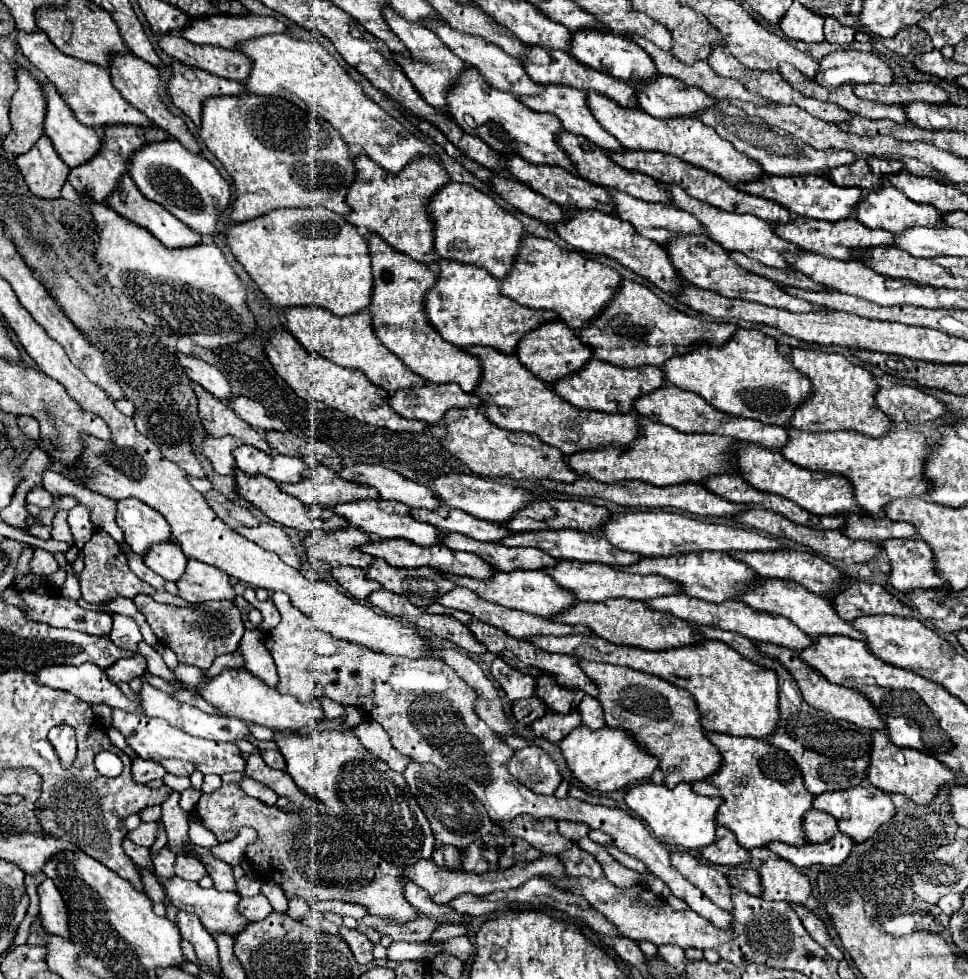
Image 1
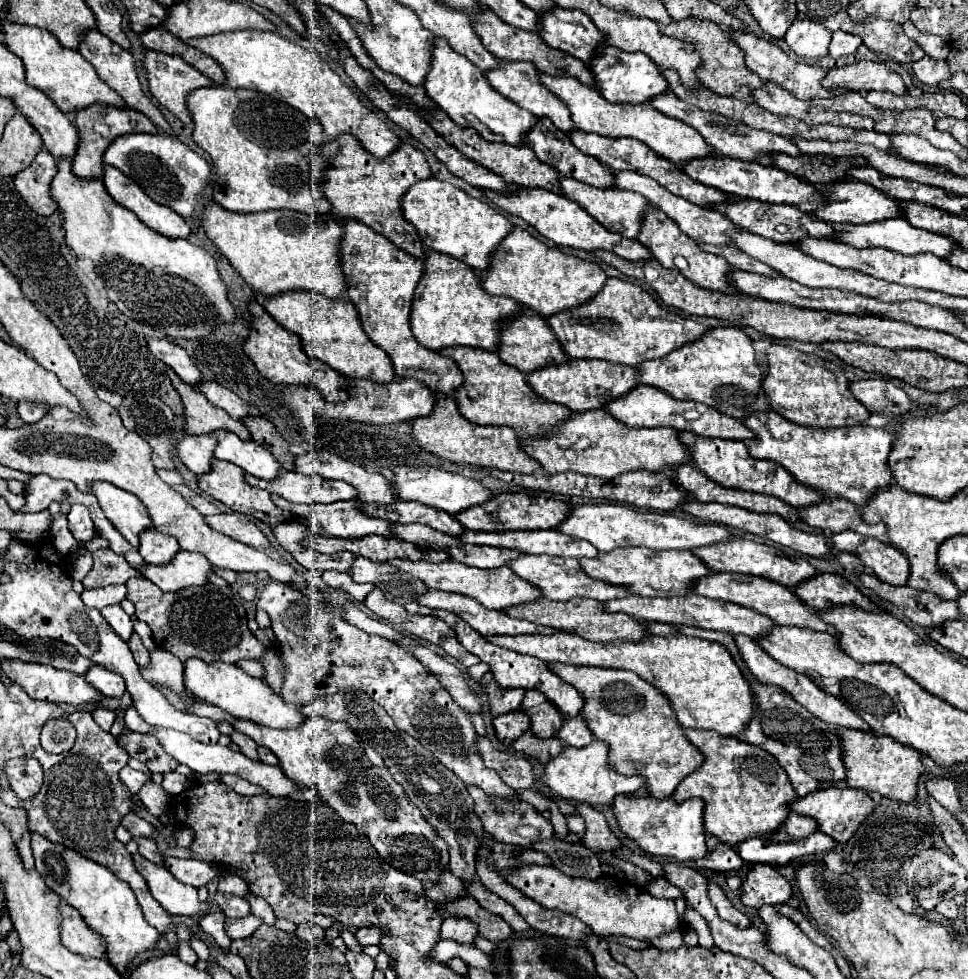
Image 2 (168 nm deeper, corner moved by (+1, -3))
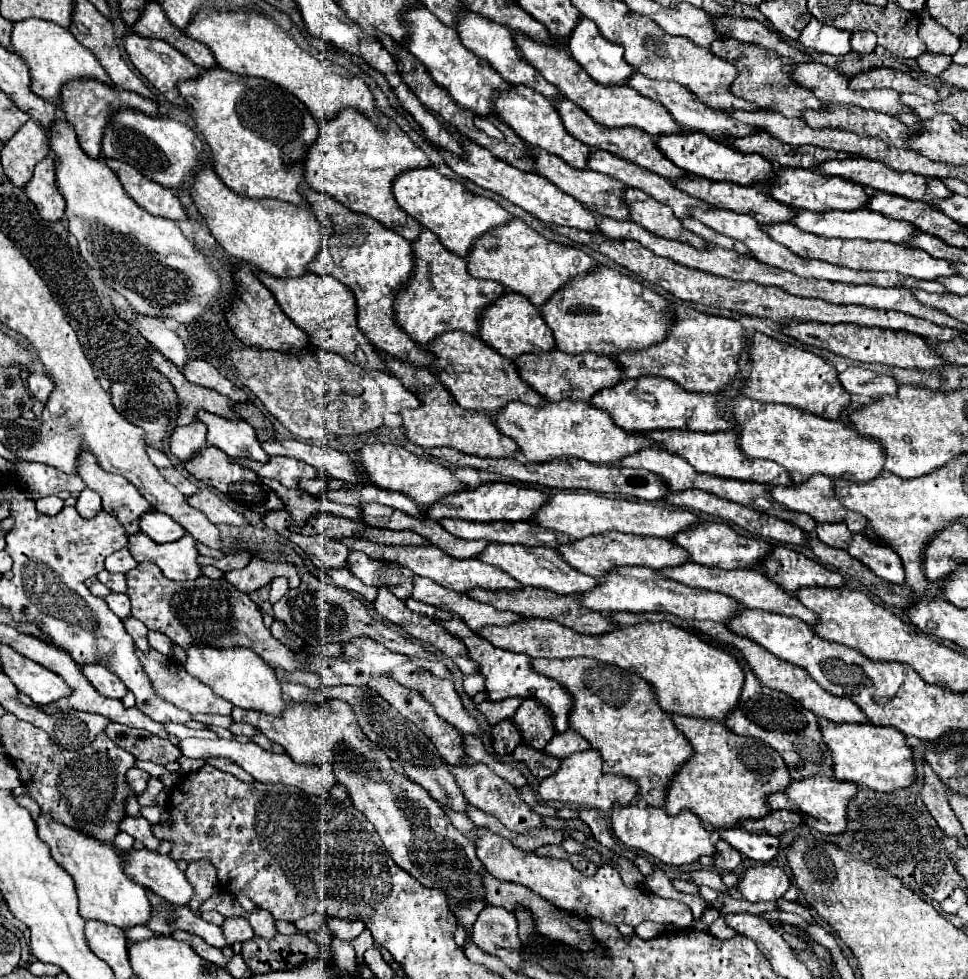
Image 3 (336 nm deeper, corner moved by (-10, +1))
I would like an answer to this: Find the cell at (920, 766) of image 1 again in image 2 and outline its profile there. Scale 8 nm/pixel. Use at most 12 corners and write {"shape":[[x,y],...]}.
{"shape":[[839,729],[845,783],[913,801],[921,753]]}

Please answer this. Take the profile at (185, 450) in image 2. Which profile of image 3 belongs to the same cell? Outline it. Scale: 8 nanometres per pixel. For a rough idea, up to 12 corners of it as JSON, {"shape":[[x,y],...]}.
{"shape":[[202,421],[176,427],[170,451],[182,461],[208,447]]}

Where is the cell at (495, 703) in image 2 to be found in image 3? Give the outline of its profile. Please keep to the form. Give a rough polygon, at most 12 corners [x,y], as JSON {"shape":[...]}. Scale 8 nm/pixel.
{"shape":[[524,699],[482,701],[478,709],[492,725],[510,719]]}

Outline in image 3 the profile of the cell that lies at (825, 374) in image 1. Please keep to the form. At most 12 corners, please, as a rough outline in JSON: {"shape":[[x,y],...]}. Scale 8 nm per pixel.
{"shape":[[754,333],[742,389],[824,419],[848,413],[836,367]]}

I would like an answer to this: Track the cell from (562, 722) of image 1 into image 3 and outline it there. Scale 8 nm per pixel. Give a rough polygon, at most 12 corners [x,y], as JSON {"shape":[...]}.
{"shape":[[520,743],[512,755],[538,779],[556,773],[562,759]]}

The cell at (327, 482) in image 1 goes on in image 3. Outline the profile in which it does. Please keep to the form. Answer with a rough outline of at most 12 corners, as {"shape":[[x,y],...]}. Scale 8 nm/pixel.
{"shape":[[270,457],[268,463],[238,459],[258,477],[298,487],[300,479],[322,477],[302,461]]}

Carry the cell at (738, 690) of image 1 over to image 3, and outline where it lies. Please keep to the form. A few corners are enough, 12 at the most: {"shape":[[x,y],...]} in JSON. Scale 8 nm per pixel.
{"shape":[[550,619],[478,635],[634,671],[670,715],[726,721],[744,671],[666,621],[590,637]]}

